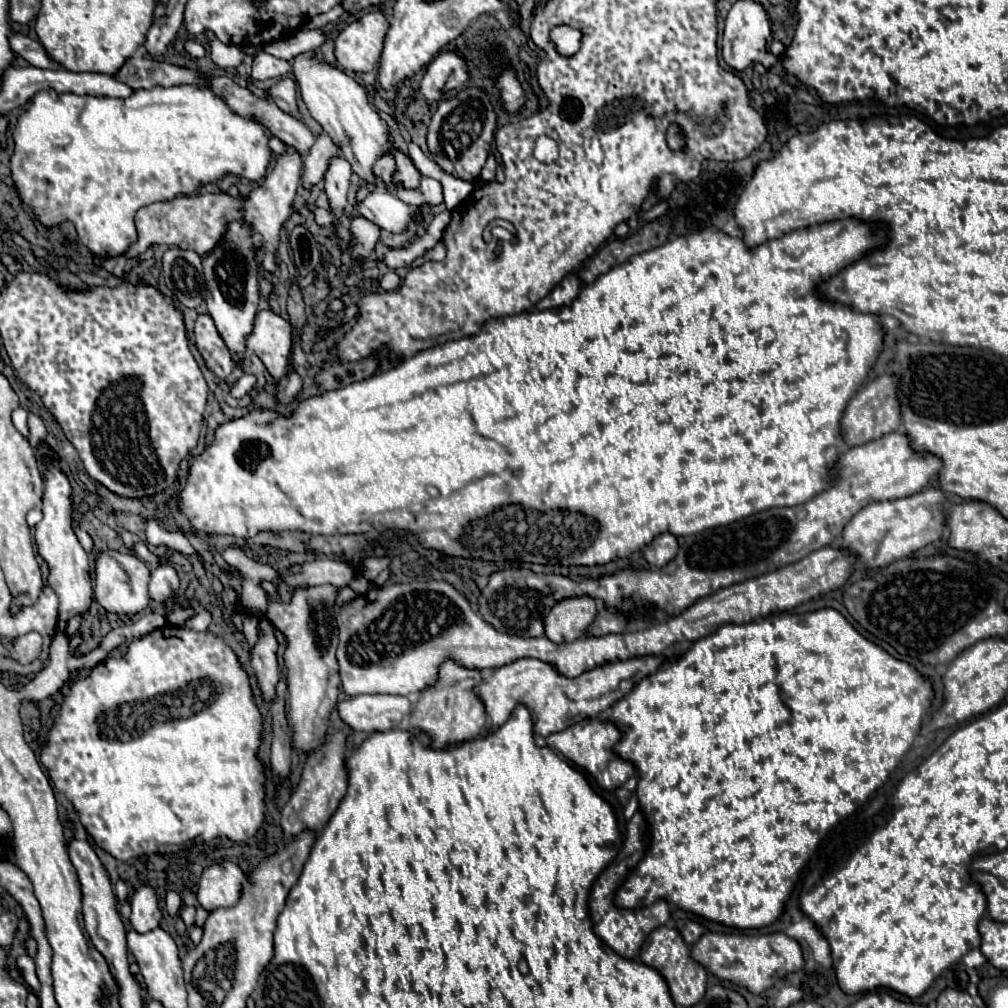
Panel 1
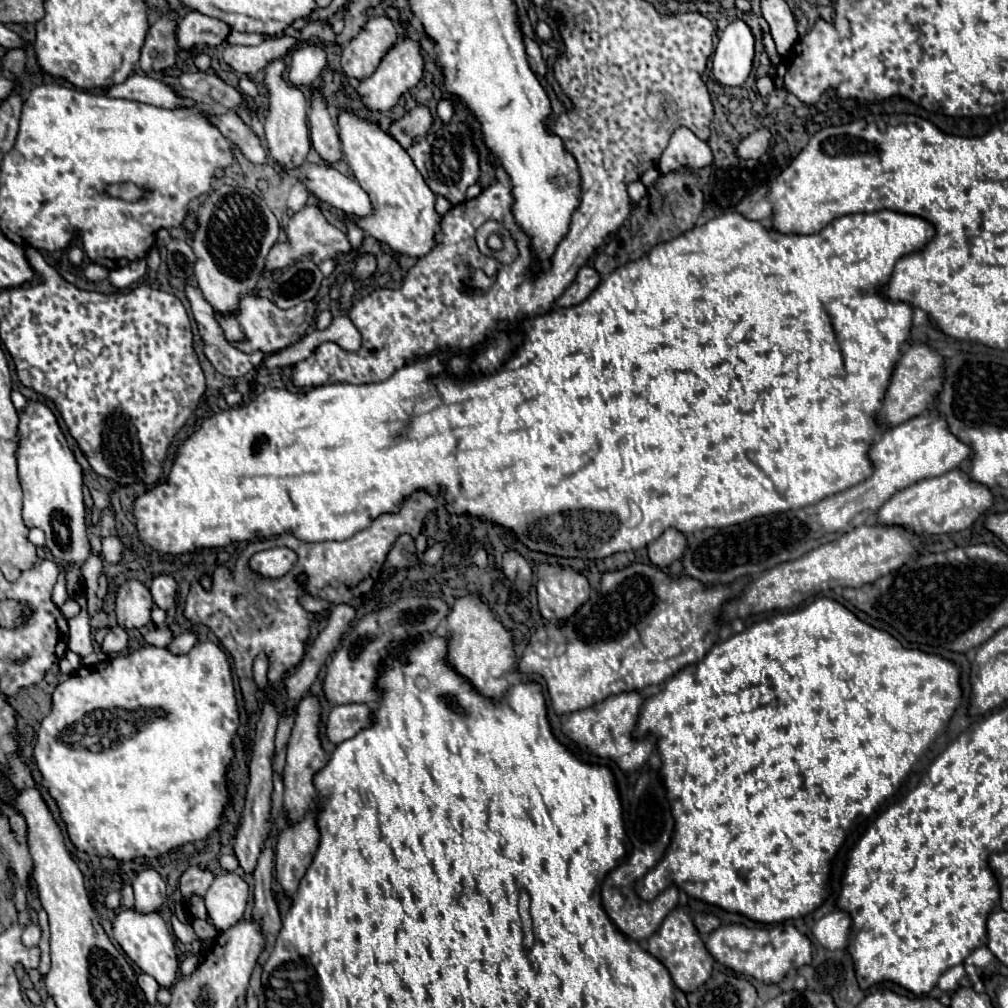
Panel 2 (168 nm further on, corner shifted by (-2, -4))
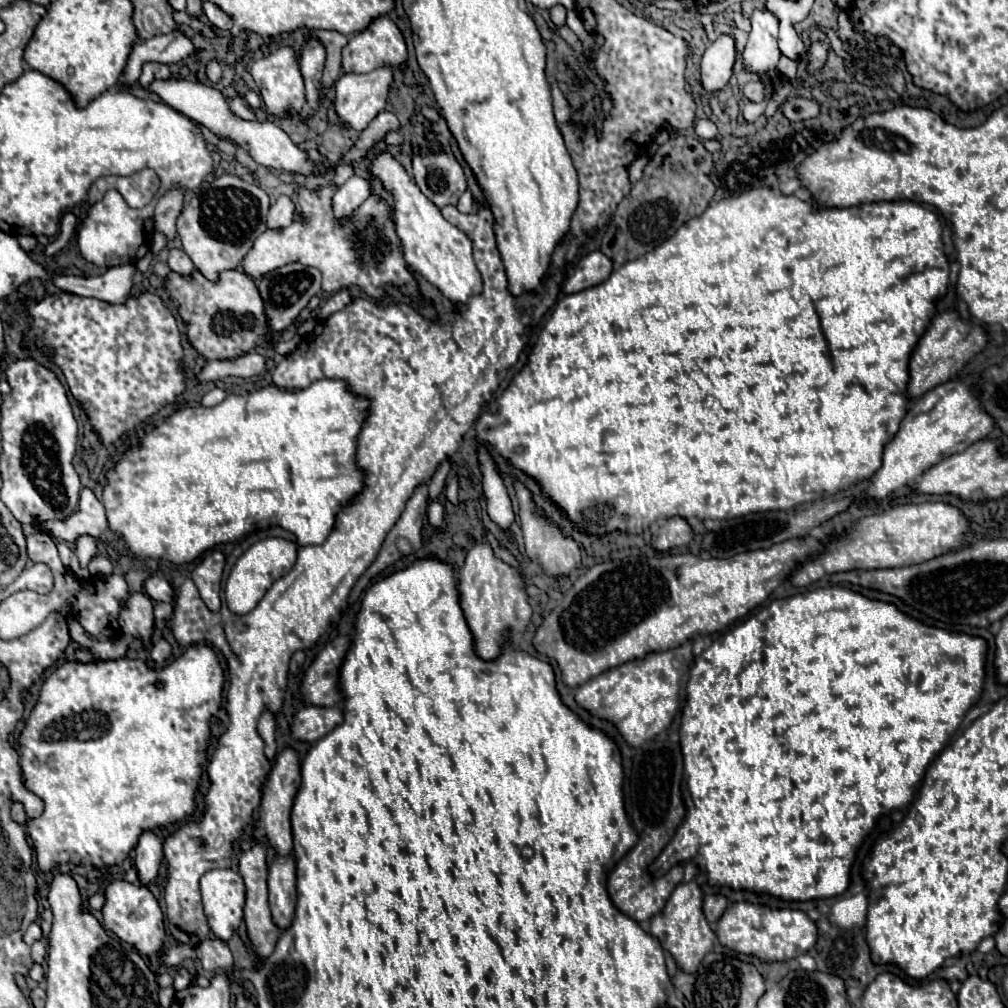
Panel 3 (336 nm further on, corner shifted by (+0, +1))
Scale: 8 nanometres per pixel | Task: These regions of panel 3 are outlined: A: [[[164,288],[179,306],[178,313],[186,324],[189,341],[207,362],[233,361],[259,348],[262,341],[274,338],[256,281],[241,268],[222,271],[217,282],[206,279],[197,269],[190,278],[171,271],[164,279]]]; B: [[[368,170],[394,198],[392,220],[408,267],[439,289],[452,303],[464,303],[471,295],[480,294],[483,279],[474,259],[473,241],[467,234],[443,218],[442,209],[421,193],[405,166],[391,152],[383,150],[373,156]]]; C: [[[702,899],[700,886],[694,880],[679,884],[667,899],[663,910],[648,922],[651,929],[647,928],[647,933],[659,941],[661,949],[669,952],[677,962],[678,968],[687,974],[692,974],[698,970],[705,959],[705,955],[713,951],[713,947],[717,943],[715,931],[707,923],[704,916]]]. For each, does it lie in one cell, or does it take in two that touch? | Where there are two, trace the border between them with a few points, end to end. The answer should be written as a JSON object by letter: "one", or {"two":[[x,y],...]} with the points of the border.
{"A":"one","B":"one","C":"one"}

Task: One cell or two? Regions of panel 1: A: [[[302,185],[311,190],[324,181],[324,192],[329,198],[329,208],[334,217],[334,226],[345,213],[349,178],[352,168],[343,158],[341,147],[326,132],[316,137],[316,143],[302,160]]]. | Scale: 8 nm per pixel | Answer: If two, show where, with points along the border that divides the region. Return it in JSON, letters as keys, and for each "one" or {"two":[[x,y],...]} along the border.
{"A":{"two":[[341,156],[336,156],[328,164],[323,175],[324,180]]}}

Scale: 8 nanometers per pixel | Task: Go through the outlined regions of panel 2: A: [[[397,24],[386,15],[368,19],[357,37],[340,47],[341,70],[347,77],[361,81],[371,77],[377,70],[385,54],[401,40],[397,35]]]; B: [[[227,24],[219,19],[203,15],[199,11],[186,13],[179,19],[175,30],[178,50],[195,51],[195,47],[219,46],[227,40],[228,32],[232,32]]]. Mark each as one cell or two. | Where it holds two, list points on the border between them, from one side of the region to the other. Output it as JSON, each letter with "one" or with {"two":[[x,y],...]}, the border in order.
{"A":"one","B":"one"}

